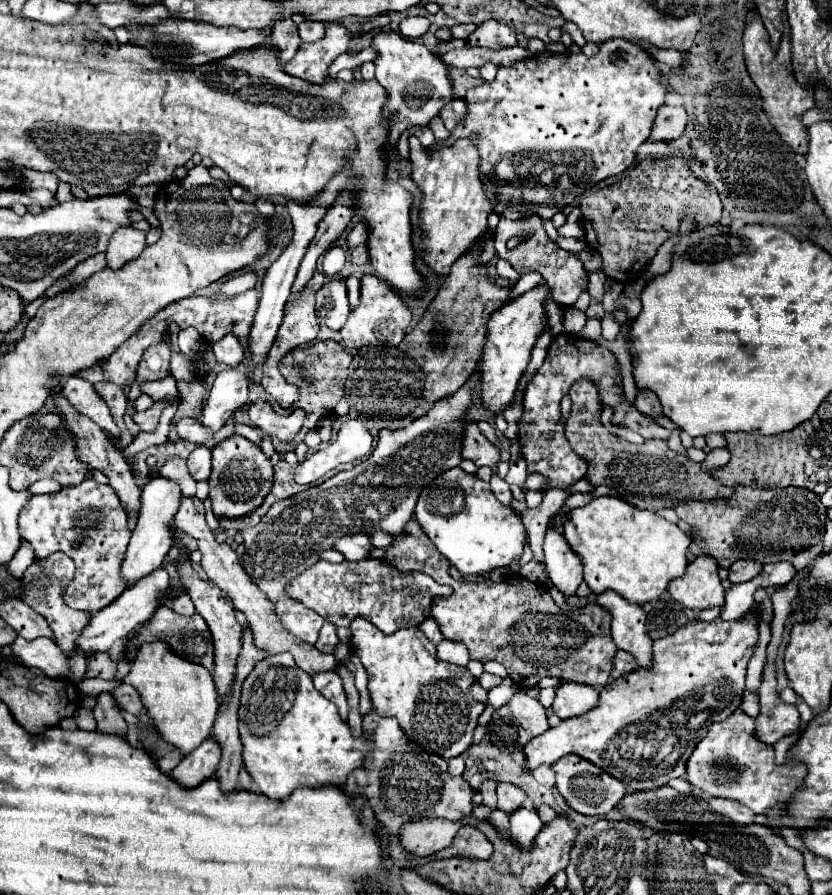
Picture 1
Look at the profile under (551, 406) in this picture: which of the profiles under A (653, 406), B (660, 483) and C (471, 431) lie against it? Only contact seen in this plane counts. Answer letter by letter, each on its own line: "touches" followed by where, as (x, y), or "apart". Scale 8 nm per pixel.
A: touches (642, 412)
B: touches (574, 451)
C: apart

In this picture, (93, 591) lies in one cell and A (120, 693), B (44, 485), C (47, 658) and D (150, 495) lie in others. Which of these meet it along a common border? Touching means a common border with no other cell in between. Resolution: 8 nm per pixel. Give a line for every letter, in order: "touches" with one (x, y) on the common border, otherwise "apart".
A: apart
B: touches (48, 493)
C: apart
D: touches (122, 561)

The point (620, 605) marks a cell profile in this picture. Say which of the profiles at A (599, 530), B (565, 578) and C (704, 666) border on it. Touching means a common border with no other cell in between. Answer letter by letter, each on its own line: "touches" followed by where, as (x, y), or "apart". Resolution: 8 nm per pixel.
A: touches (620, 596)
B: apart
C: touches (651, 656)

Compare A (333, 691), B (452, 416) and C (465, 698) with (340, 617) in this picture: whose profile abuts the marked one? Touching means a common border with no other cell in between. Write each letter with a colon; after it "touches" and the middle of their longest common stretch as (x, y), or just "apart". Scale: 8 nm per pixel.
A: apart
B: touches (300, 601)
C: touches (379, 628)

